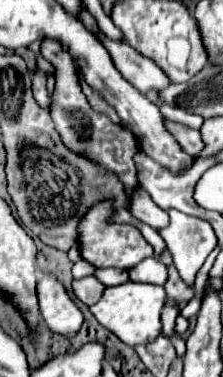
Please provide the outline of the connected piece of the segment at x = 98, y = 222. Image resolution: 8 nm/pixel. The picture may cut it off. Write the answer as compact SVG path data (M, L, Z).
M97 203L79 225L79 241L83 245L83 259L95 267L115 267L115 269L133 269L139 261L153 257L153 247L145 241L141 231L133 225L111 225L107 217L111 215L111 203Z

